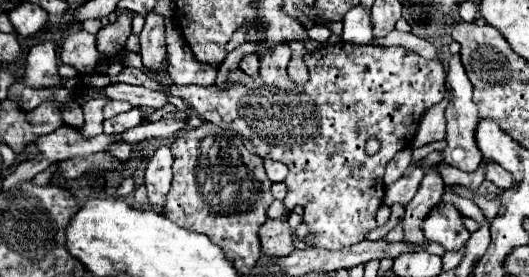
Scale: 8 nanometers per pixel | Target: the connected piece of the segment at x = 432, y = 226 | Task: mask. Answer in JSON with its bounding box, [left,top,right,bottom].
[422,201,470,251]

